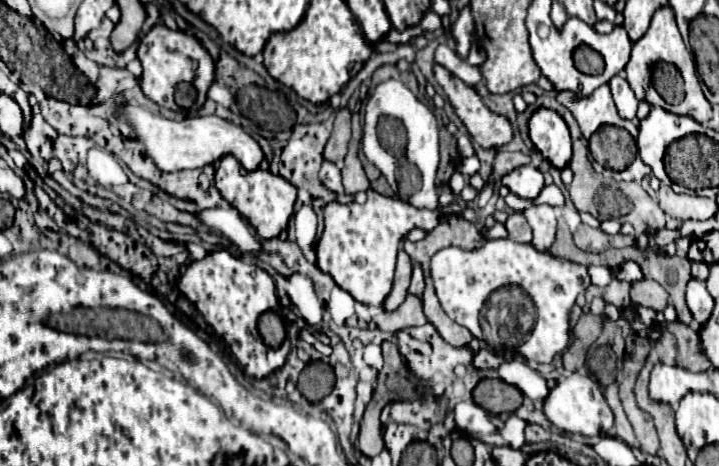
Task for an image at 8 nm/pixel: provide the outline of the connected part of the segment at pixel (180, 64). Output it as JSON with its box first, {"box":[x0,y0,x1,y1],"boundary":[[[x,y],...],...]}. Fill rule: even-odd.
{"box":[137,26,215,110],"boundary":[[[155,26],[147,32],[137,46],[137,58],[143,66],[141,90],[159,106],[173,110],[173,96],[179,82],[189,82],[197,90],[199,106],[203,106],[207,98],[207,90],[215,80],[215,64],[209,52],[199,44],[195,36],[189,36],[181,30],[169,30],[167,26]]]}

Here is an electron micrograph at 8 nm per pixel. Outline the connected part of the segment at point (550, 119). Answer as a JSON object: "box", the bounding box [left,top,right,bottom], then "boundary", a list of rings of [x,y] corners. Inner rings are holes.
{"box":[529,108,571,170],"boundary":[[[547,108],[533,112],[529,120],[529,136],[541,156],[555,168],[563,170],[571,160],[571,136],[565,120]]]}

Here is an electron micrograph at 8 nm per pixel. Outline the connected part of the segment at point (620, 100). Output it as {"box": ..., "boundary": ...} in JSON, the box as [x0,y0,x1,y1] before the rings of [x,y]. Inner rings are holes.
{"box":[609,74,637,120],"boundary":[[[623,74],[613,76],[613,80],[609,82],[609,86],[611,86],[613,100],[617,104],[619,116],[627,118],[627,120],[633,120],[635,114],[637,114],[637,98],[635,98],[633,90],[629,88],[629,82],[625,80],[625,76]]]}

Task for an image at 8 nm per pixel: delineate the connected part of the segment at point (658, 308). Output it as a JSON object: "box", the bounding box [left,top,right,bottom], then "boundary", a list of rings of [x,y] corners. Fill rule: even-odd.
{"box":[631,280,669,312],"boundary":[[[641,280],[641,282],[631,284],[631,302],[633,304],[641,304],[647,308],[653,308],[655,312],[663,312],[667,306],[667,300],[669,300],[669,294],[655,280]]]}

